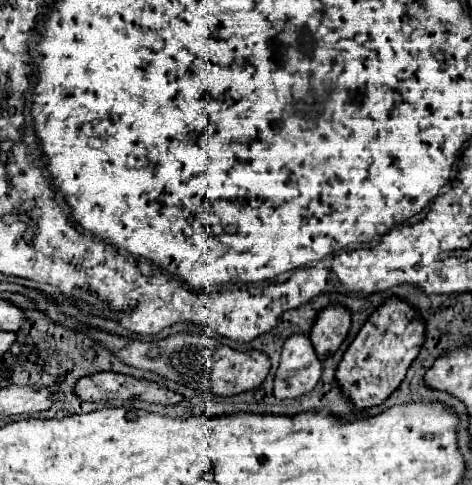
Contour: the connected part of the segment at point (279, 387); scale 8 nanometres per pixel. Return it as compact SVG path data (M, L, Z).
M292 333L284 347L274 379L274 395L294 399L312 391L322 375L322 363L304 333Z

